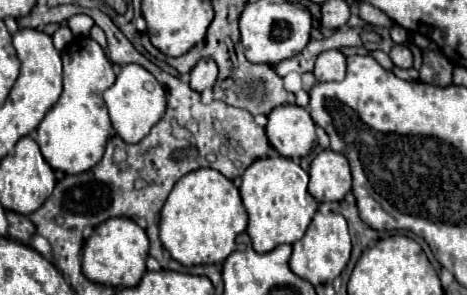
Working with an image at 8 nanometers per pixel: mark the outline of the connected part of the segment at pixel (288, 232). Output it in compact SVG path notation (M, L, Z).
M259 158L241 176L241 198L249 214L247 232L255 252L271 252L279 244L293 244L303 238L319 202L307 192L309 174L289 158Z

